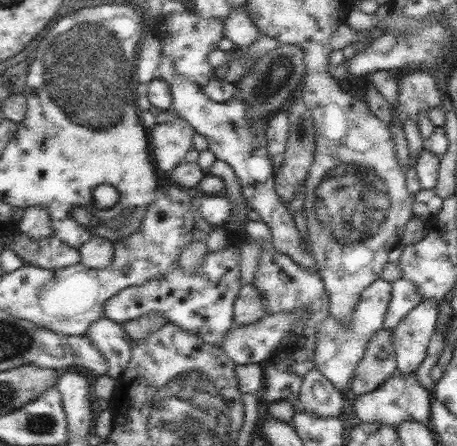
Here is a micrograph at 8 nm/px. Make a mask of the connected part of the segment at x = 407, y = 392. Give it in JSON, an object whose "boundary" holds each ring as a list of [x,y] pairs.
{"boundary":[[[396,370],[376,390],[358,397],[354,396],[352,408],[361,422],[379,422],[380,424],[393,426],[394,429],[398,429],[405,420],[430,424],[432,392],[418,381],[416,371],[411,372],[408,376],[403,376],[399,370]]]}

